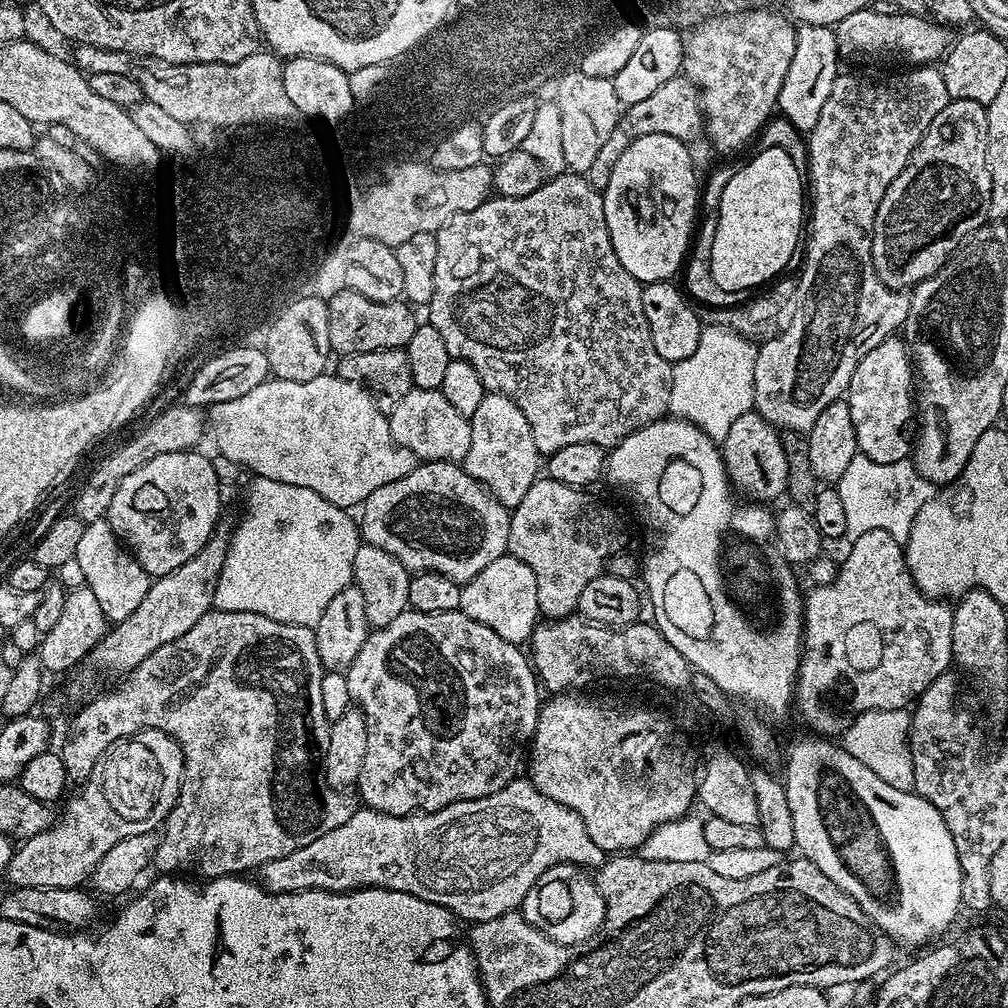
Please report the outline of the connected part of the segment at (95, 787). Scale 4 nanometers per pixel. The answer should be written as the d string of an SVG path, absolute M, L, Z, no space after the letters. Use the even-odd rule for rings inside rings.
M142 730L134 733L133 736L127 736L121 740L113 742L107 750L98 758L98 762L94 762L94 770L90 770L87 780L79 785L80 793L77 796L69 795L67 797L68 805L64 808L64 813L59 813L58 819L46 830L42 830L42 834L34 834L28 840L23 841L13 851L10 862L8 863L8 871L6 873L7 882L13 888L21 888L22 886L58 886L59 888L78 888L81 887L91 877L93 869L96 868L98 862L102 862L102 854L106 854L106 850L110 850L110 846L115 846L117 842L122 842L122 838L130 838L134 834L142 834L143 832L151 832L159 829L163 825L166 817L172 813L172 807L176 804L176 799L180 793L180 777L184 775L184 755L178 746L178 742L173 736L167 736L162 730Z

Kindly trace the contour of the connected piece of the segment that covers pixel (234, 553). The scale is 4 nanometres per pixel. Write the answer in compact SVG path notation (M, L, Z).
M256 476L253 484L248 488L248 497L244 500L244 517L240 520L240 525L235 525L234 531L228 541L228 553L226 562L222 562L222 574L218 574L218 584L214 590L213 605L221 612L253 612L262 614L266 618L274 618L274 622L286 622L287 624L297 624L312 628L322 618L326 606L334 599L334 594L338 594L344 588L353 583L352 571L354 570L354 554L358 554L362 537L357 521L352 520L345 509L334 506L334 502L326 502L322 494L314 494L306 486L290 486L286 482L274 482L274 478L262 478Z

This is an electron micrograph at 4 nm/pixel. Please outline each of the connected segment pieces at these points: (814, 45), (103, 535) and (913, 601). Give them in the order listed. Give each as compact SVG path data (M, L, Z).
M800 24L796 28L794 56L790 58L786 80L782 82L778 112L799 132L807 134L814 130L814 126L818 126L818 114L822 114L822 106L826 106L826 98L830 98L830 89L834 87L840 63L842 57L836 46L836 33L831 27Z
M107 519L84 525L74 564L75 567L80 567L80 572L84 575L83 583L92 591L94 598L98 598L98 606L102 606L105 621L119 622L130 618L130 614L138 610L142 598L146 598L149 574L142 570L142 566L117 538Z
M870 530L866 534L855 537L851 541L852 549L844 561L840 560L838 571L831 583L816 584L812 593L804 596L804 650L800 657L800 671L796 678L794 693L795 707L804 711L804 720L809 724L811 731L817 736L836 738L848 727L850 721L870 710L898 710L908 708L913 702L919 700L920 695L942 673L949 671L953 663L952 658L952 609L951 603L940 598L925 596L914 582L910 570L904 561L904 549L901 541L892 540L886 530Z

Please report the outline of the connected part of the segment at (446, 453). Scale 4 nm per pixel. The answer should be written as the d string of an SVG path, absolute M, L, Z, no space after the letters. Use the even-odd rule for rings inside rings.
M415 386L412 387L410 394L406 394L406 398L402 398L402 402L395 405L392 411L387 413L387 417L390 434L394 438L396 446L410 450L415 454L417 461L451 460L462 462L466 458L466 450L470 450L470 426L472 421L469 417L458 414L458 410L454 410L454 406L450 406L450 402L440 392L439 388L422 390Z

